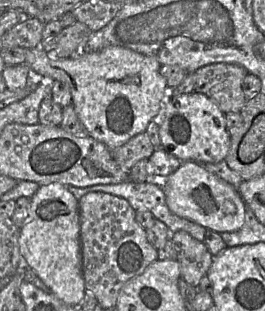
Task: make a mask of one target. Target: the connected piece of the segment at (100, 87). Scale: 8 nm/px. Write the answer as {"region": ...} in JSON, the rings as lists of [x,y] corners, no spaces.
{"region":[[[109,46],[100,51],[86,51],[66,59],[52,59],[40,47],[26,48],[25,63],[44,80],[60,80],[71,90],[72,105],[86,129],[87,135],[105,144],[110,150],[124,145],[137,134],[145,132],[148,124],[159,120],[162,104],[169,88],[160,73],[162,66],[155,58],[120,46]]]}

